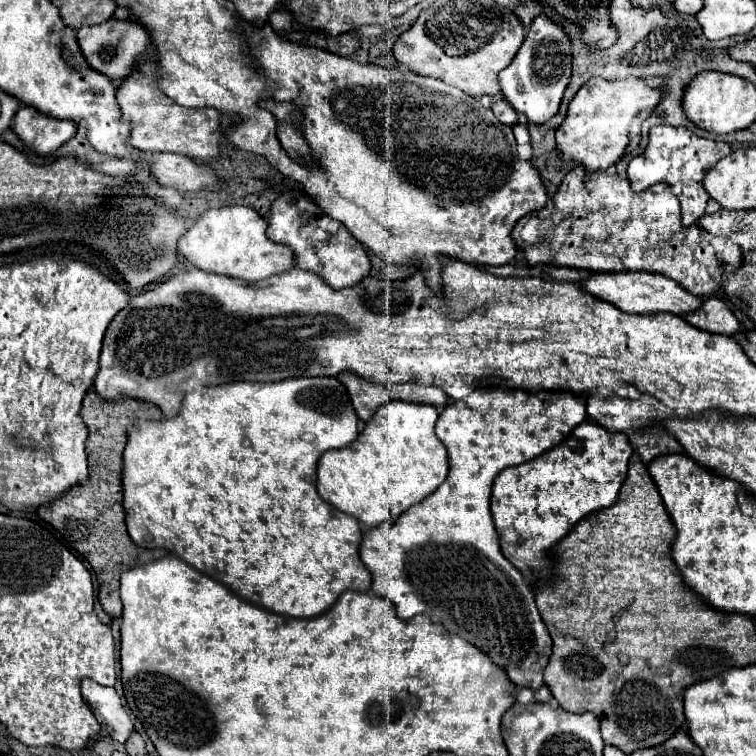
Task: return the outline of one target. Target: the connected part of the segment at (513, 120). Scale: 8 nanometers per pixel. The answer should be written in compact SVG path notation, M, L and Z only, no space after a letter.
M505 99L495 101L495 103L491 105L491 111L495 113L495 117L497 117L501 123L505 123L505 125L509 125L509 127L517 125L517 113L515 113L515 109L513 109L511 105L505 105Z

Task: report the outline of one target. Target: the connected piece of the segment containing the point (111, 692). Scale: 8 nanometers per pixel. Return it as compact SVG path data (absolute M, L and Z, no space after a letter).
M91 679L81 681L81 695L89 703L93 715L101 723L101 731L117 743L125 743L133 731L133 723L121 705L113 687L103 687Z

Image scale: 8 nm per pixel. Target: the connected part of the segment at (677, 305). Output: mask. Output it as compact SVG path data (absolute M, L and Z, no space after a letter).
M593 273L589 279L579 283L585 291L601 297L603 301L613 303L625 313L639 313L639 315L655 315L655 313L673 313L673 315L687 315L695 313L703 299L681 289L673 279L653 273Z

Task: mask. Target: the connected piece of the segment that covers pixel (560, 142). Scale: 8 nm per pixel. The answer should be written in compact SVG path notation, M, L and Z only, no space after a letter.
M625 77L625 79L589 79L569 103L567 117L557 129L557 149L563 159L573 159L585 165L585 169L609 169L623 155L635 151L641 143L641 123L653 113L661 97L663 87L651 87L645 79Z

